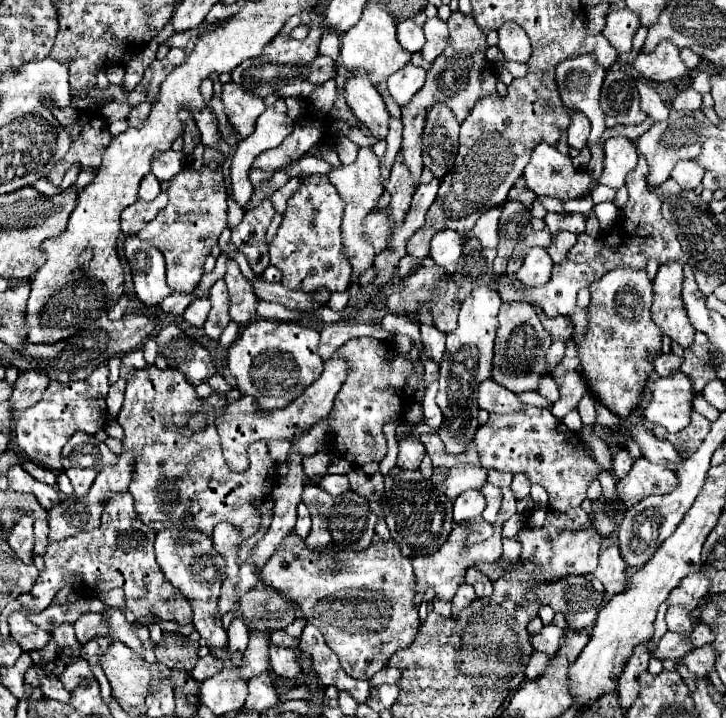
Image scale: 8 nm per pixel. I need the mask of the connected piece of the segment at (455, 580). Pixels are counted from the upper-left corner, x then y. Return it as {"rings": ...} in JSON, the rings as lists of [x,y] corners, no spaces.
{"rings":[[[502,514],[497,516],[497,519],[493,525],[495,533],[483,541],[483,543],[477,543],[473,547],[467,547],[465,545],[465,539],[467,539],[467,527],[465,525],[455,525],[451,535],[447,537],[447,543],[443,543],[443,547],[439,547],[439,551],[435,551],[435,555],[421,555],[419,559],[413,559],[413,569],[415,569],[415,591],[417,593],[425,593],[427,589],[435,589],[435,597],[441,599],[441,601],[451,601],[451,597],[455,595],[457,587],[459,587],[459,581],[463,581],[463,575],[465,575],[465,569],[469,569],[473,563],[493,563],[501,557],[501,529],[497,527],[501,526],[501,523],[505,522]]]}

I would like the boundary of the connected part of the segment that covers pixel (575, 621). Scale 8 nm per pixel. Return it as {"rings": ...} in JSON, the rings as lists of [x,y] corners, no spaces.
{"rings":[[[561,577],[527,591],[527,599],[541,601],[565,615],[569,629],[581,631],[595,625],[595,615],[603,605],[603,593],[595,591],[587,577]]]}

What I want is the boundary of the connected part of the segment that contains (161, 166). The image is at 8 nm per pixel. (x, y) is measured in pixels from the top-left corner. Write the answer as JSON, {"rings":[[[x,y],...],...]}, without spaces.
{"rings":[[[171,151],[171,155],[155,155],[153,159],[153,165],[151,165],[151,173],[159,179],[159,181],[167,181],[171,179],[173,175],[177,175],[185,165],[185,155],[183,153],[177,153],[177,151]]]}

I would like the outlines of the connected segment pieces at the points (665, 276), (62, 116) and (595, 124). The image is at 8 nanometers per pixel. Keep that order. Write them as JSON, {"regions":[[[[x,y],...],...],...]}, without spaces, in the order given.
{"regions":[[[[669,261],[659,267],[657,277],[653,279],[651,315],[663,335],[669,335],[675,343],[689,347],[697,331],[691,327],[681,299],[681,281],[683,269],[677,261]]],[[[51,107],[53,117],[63,123],[63,127],[67,127],[67,131],[71,133],[71,151],[67,151],[67,155],[51,169],[51,173],[45,175],[45,179],[49,183],[53,183],[55,187],[61,185],[61,179],[65,175],[65,171],[73,165],[73,163],[81,163],[83,169],[99,169],[103,151],[109,147],[111,141],[111,133],[109,133],[109,125],[107,119],[103,119],[97,111],[91,109],[73,109],[73,107]]],[[[579,55],[575,59],[567,59],[563,63],[559,63],[559,67],[555,69],[555,79],[557,79],[557,87],[559,87],[559,95],[561,101],[567,109],[573,111],[581,111],[587,115],[587,119],[591,121],[591,135],[589,135],[589,149],[591,149],[591,161],[587,165],[587,171],[593,177],[591,189],[597,185],[601,171],[603,171],[603,149],[599,147],[599,137],[605,131],[605,113],[599,107],[599,95],[601,95],[601,85],[603,85],[603,77],[605,71],[599,67],[599,63],[595,63],[595,55]]]]}

